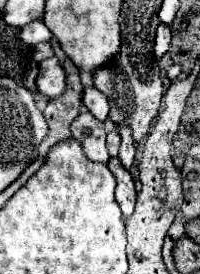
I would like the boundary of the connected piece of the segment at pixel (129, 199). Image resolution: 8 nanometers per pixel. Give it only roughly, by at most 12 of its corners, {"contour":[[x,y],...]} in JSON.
{"contour":[[118,158],[108,168],[118,180],[116,200],[124,218],[136,204],[134,180],[122,170]]}

